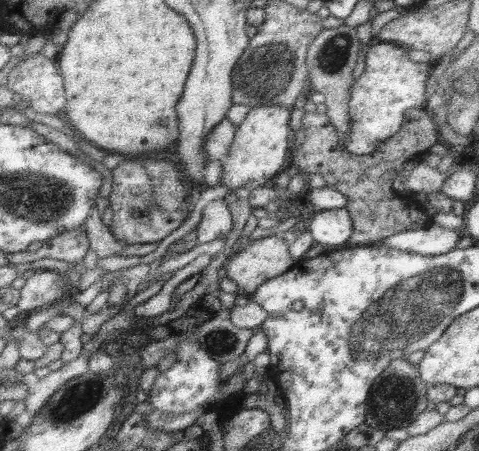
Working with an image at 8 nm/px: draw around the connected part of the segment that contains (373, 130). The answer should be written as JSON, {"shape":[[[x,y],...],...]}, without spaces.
{"shape":[[[381,42],[368,47],[364,63],[363,71],[350,88],[350,125],[342,140],[345,150],[354,155],[371,154],[379,141],[401,128],[407,109],[425,106],[425,85],[432,68],[432,63],[411,61],[406,48]]]}

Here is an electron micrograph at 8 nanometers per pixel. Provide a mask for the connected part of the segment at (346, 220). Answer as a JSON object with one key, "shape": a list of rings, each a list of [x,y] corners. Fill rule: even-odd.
{"shape":[[[345,208],[317,211],[308,230],[315,244],[344,246],[351,235],[351,218]]]}

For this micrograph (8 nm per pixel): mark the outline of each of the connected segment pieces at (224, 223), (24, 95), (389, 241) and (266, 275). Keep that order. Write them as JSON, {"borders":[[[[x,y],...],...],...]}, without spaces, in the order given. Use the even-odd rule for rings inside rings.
{"borders":[[[[215,200],[201,210],[201,220],[196,226],[197,245],[220,239],[232,229],[231,212],[223,200]]],[[[36,53],[17,63],[11,70],[7,88],[15,94],[16,105],[19,100],[26,99],[27,108],[53,116],[64,110],[64,82],[56,58]]],[[[432,224],[428,228],[391,234],[375,245],[382,245],[405,253],[434,256],[449,252],[455,248],[458,240],[457,229],[443,229]]],[[[280,235],[251,240],[225,262],[226,277],[237,285],[239,294],[249,297],[266,280],[287,272],[295,263]]]]}

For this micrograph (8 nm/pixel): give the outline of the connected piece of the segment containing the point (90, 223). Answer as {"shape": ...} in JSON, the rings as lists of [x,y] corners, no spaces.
{"shape":[[[93,205],[91,215],[85,219],[83,226],[86,231],[88,249],[93,250],[97,258],[119,256],[119,252],[126,246],[125,243],[119,243],[119,241],[113,239],[108,228],[101,223],[100,215],[95,205]]]}

